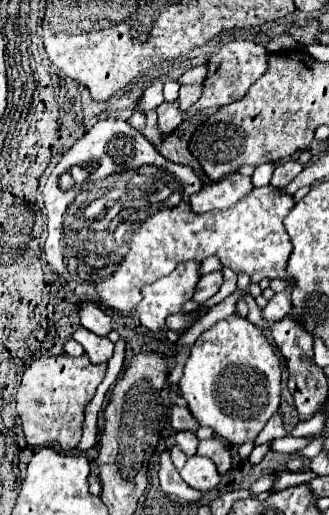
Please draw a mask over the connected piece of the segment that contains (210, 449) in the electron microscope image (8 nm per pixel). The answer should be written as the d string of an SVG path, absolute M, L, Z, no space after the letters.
M210 438L210 440L200 440L196 454L210 458L220 474L226 474L230 470L230 450L228 444L220 438Z

